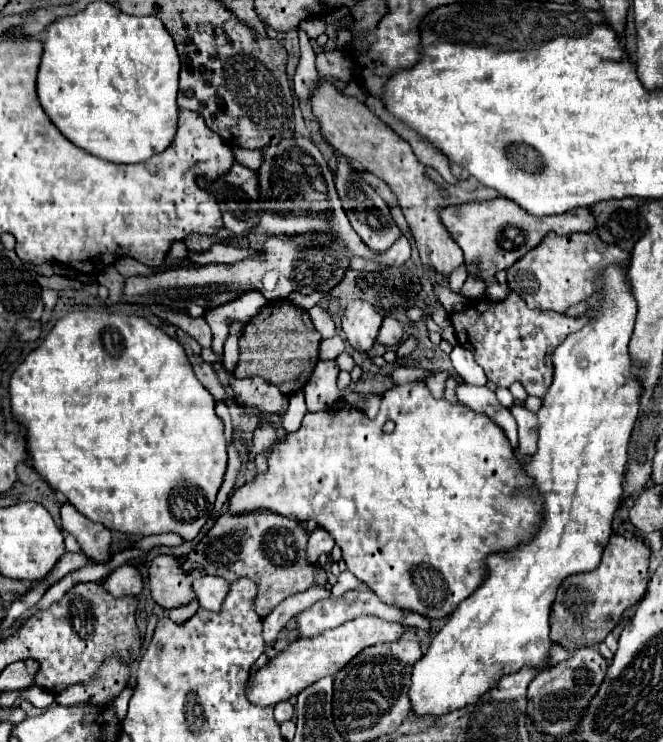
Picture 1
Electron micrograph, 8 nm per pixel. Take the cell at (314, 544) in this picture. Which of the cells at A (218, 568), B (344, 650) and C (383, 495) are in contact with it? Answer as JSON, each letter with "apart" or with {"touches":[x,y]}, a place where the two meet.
{"A":{"touches":[306,551]},"B":"apart","C":{"touches":[327,531]}}

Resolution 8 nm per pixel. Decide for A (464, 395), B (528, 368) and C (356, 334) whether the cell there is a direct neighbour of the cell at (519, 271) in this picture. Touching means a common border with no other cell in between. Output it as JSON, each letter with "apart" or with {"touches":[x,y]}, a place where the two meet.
{"A":"apart","B":{"touches":[532,307]},"C":"apart"}

